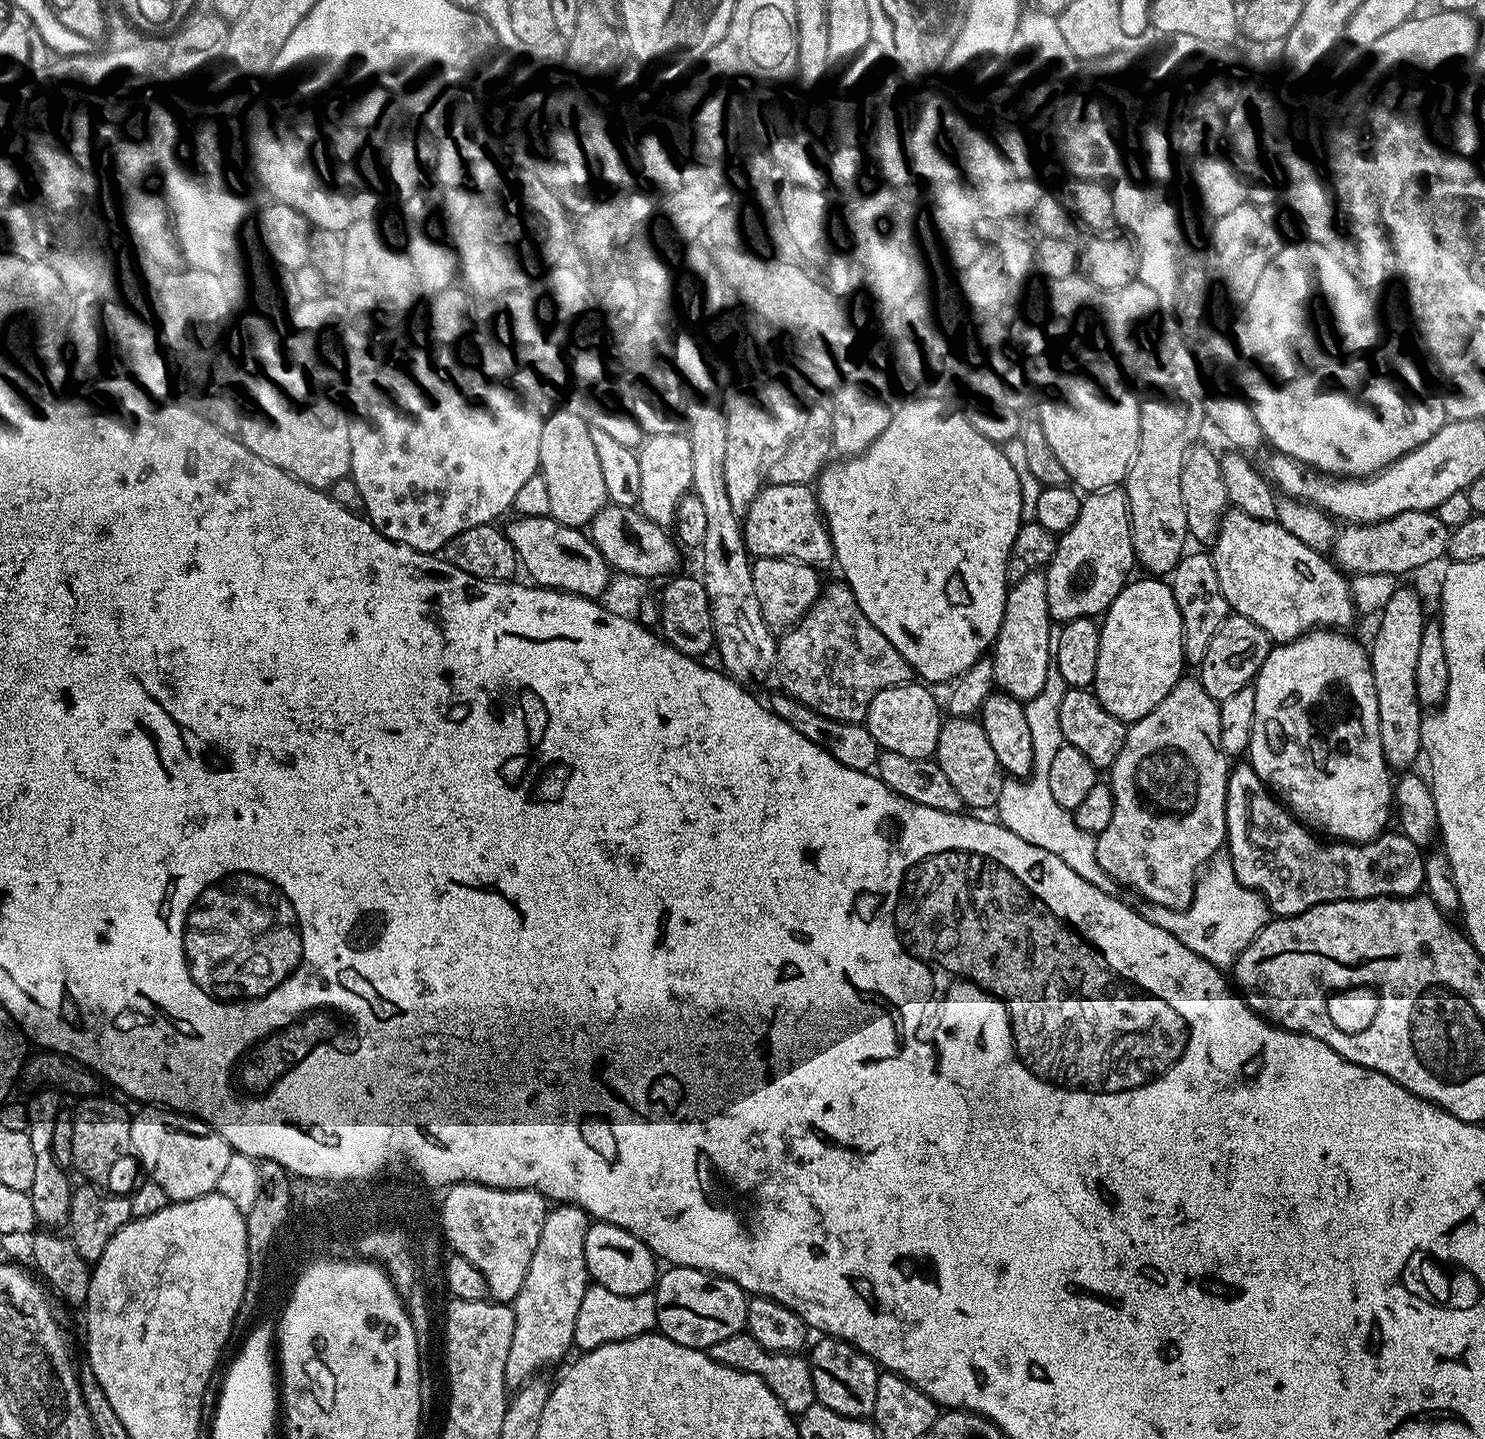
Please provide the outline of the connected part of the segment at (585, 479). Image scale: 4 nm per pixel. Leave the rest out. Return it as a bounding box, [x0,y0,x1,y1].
[538,406,610,529]

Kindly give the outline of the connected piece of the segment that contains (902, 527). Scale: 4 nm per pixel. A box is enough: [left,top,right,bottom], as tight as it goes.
[814,398,1024,686]

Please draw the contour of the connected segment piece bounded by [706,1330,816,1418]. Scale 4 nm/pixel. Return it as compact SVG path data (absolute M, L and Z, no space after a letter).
M746 1330L738 1334L730 1334L730 1338L722 1338L722 1342L714 1342L714 1346L706 1349L708 1356L722 1366L730 1366L734 1370L742 1370L746 1374L758 1374L770 1390L774 1390L774 1398L786 1406L793 1418L799 1418L810 1406L816 1404L814 1378L803 1355L794 1352L771 1352L762 1346L762 1342L750 1335Z

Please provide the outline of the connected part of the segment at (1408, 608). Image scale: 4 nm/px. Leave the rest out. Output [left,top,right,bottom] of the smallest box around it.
[1370,586,1425,770]

